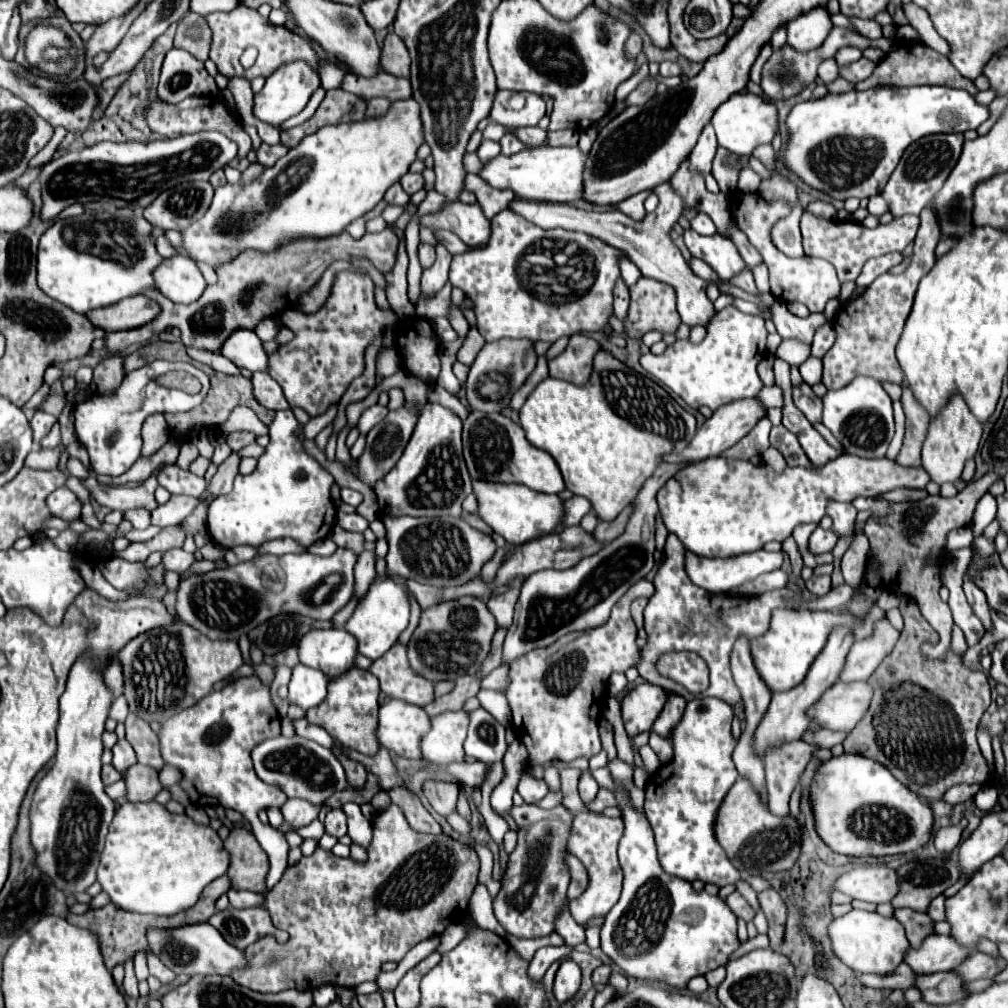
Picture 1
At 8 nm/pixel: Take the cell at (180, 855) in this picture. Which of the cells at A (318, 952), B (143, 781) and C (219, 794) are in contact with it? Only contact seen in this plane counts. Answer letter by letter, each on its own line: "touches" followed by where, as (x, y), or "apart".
A: touches (228, 855)
B: touches (138, 801)
C: apart

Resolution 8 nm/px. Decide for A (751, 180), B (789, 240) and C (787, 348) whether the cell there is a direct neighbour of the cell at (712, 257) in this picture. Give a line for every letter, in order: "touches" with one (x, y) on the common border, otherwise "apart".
A: apart
B: apart
C: apart

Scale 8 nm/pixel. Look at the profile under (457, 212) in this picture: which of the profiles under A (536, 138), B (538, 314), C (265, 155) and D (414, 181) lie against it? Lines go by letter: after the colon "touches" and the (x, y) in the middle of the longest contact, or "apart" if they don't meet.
A: apart
B: touches (489, 233)
C: apart
D: apart

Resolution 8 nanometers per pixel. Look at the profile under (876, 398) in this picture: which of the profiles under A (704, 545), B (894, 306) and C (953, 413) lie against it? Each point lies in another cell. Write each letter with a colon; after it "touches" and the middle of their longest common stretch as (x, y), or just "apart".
A: touches (862, 457)
B: touches (854, 378)
C: apart

